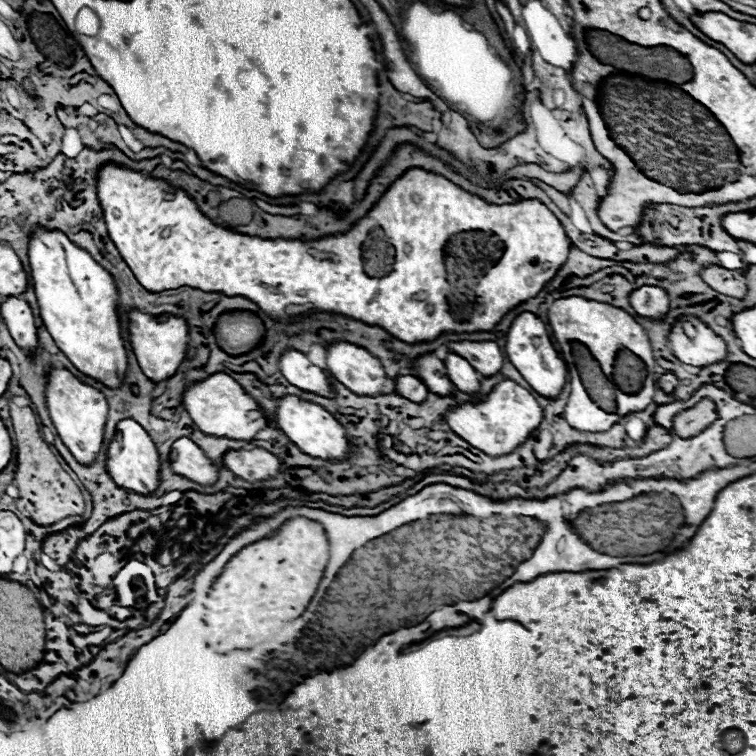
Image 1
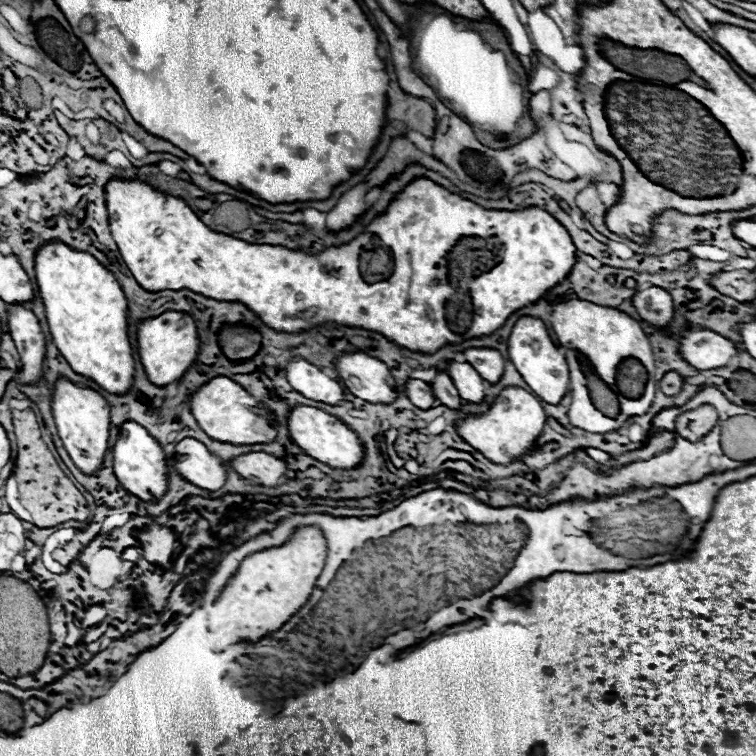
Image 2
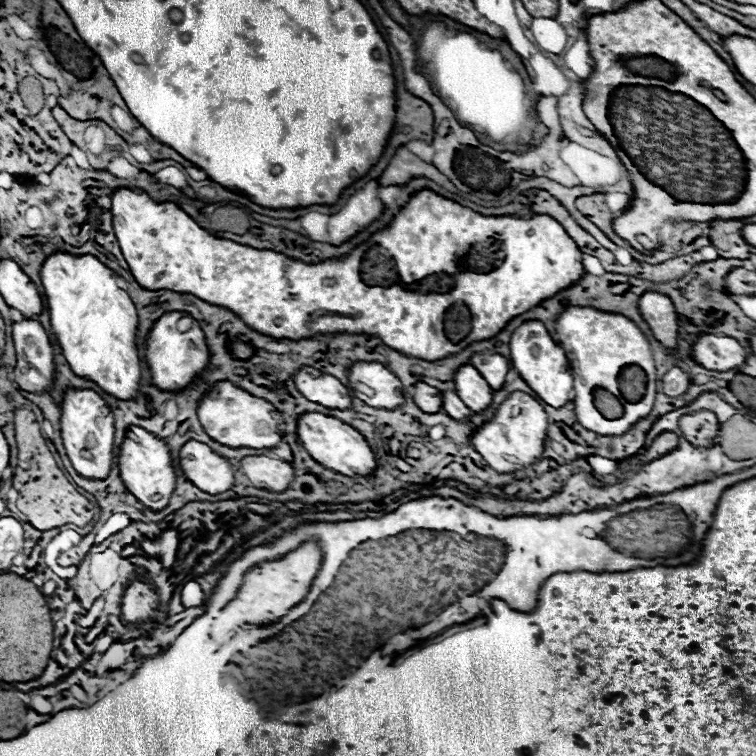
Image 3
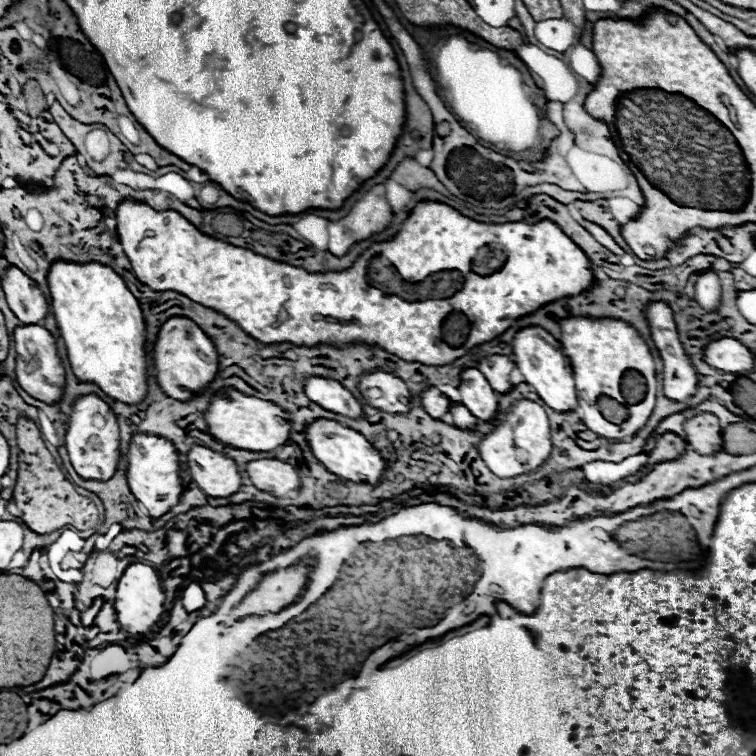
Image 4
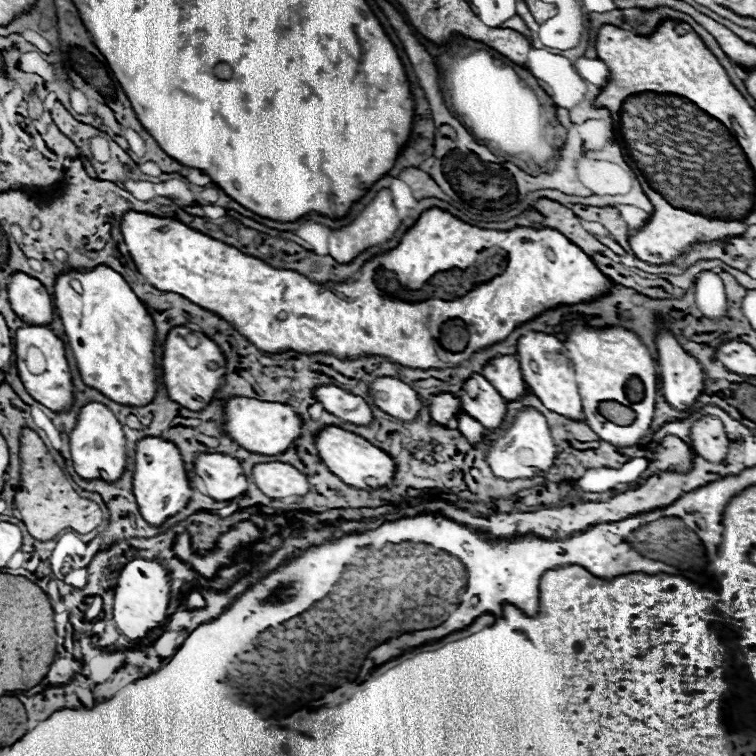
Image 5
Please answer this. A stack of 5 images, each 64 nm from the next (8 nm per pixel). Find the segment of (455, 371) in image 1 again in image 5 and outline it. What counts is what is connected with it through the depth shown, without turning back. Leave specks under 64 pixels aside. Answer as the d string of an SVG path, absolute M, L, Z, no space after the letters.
M472 374L460 390L460 398L464 412L488 430L496 430L506 418L506 400L482 374Z

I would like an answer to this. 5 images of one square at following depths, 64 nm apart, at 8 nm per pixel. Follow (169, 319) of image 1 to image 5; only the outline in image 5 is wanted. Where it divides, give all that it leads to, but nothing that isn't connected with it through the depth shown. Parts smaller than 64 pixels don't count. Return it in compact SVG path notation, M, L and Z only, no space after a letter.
M178 326L170 332L166 340L162 372L168 396L184 408L200 412L222 388L222 380L226 376L226 358L208 336L204 336L202 332L192 332L186 326Z

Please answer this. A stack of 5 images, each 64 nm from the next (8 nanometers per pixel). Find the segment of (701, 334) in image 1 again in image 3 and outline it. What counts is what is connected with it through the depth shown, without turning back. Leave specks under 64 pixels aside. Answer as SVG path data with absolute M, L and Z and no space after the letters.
M702 334L694 348L694 360L708 370L734 370L746 364L746 350L730 336Z

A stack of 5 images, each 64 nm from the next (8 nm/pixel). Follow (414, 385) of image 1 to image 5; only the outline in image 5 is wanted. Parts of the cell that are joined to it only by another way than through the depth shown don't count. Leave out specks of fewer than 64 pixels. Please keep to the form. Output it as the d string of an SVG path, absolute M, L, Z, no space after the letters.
M438 394L438 396L432 396L430 400L430 416L434 422L442 426L448 426L448 422L452 418L458 418L460 412L462 412L462 402L452 394Z

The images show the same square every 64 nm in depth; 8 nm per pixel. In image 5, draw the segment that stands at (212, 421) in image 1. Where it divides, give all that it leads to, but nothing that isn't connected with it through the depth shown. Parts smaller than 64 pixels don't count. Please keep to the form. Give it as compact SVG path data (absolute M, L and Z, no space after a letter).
M232 398L224 406L226 432L250 452L278 456L284 454L296 438L302 436L302 418L294 412L292 406L278 402L262 402L256 398Z

